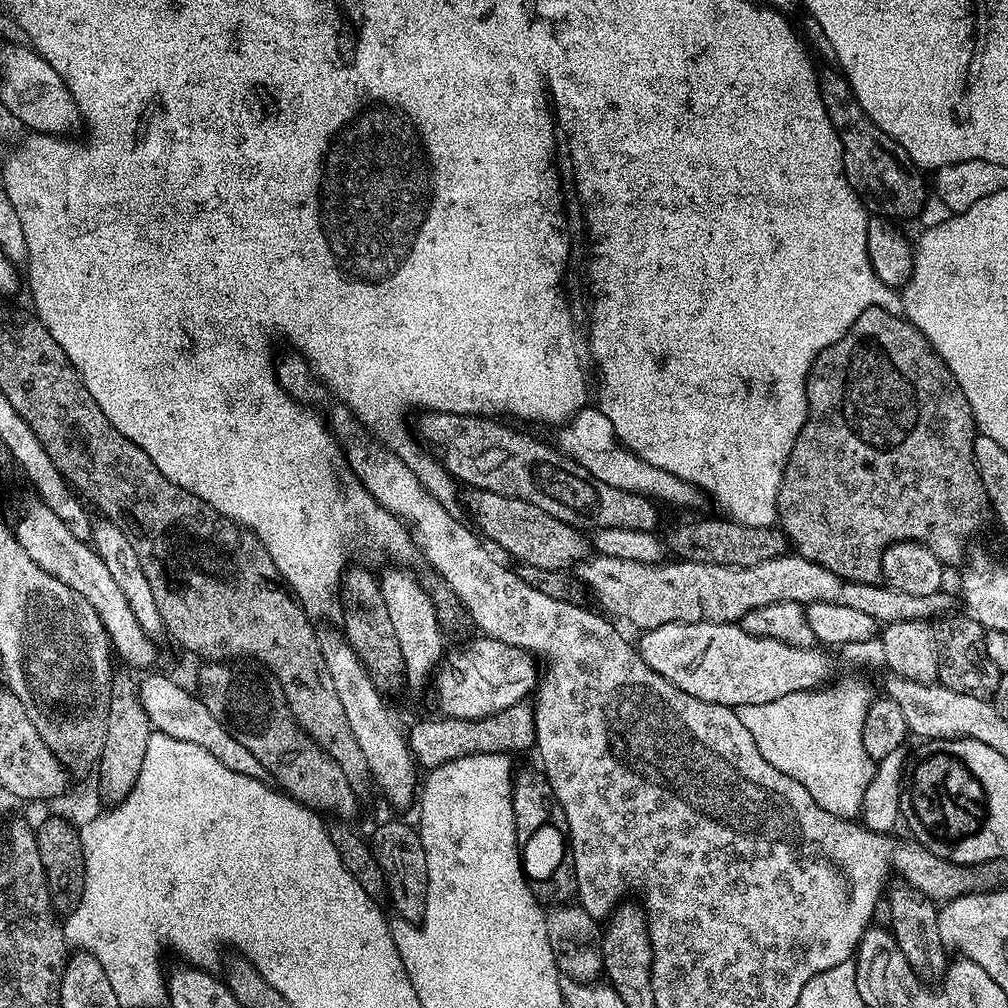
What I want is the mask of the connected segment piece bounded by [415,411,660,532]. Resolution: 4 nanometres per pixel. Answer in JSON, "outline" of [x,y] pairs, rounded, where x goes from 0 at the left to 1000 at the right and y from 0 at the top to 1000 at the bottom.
{"outline":[[[422,408],[418,413],[421,414],[414,419],[412,432],[417,432],[430,444],[428,447],[432,455],[439,460],[442,467],[448,471],[448,475],[457,481],[465,480],[465,485],[489,487],[490,490],[521,496],[534,502],[534,506],[542,506],[542,510],[574,526],[616,524],[646,528],[652,523],[650,520],[655,516],[655,508],[647,496],[628,488],[613,486],[609,482],[601,482],[601,478],[593,478],[593,474],[589,474],[573,458],[564,456],[547,439],[539,440],[538,438],[518,429],[507,429],[500,422],[503,420],[483,413],[455,413],[449,409],[427,408]]]}

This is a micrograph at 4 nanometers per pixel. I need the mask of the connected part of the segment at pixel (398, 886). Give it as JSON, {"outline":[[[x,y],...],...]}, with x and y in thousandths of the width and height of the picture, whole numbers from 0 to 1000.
{"outline":[[[385,813],[370,823],[367,840],[381,868],[384,888],[389,888],[392,908],[416,918],[424,903],[423,843],[419,839],[416,824],[397,813]]]}

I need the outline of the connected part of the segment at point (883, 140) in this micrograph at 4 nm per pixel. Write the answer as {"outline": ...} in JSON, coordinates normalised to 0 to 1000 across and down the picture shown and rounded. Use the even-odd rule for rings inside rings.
{"outline":[[[832,70],[816,72],[813,75],[813,92],[819,105],[819,113],[832,133],[837,150],[837,172],[843,185],[853,194],[853,199],[862,211],[878,214],[889,220],[909,214],[917,206],[921,190],[917,188],[914,168],[904,157],[869,124],[855,109],[847,97],[841,78]]]}

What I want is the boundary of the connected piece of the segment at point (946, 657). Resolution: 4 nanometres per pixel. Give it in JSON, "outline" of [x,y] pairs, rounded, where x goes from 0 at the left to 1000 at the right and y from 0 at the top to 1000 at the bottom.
{"outline":[[[940,609],[928,620],[931,637],[931,677],[936,683],[975,694],[987,691],[993,668],[978,646],[978,624],[965,611]]]}

